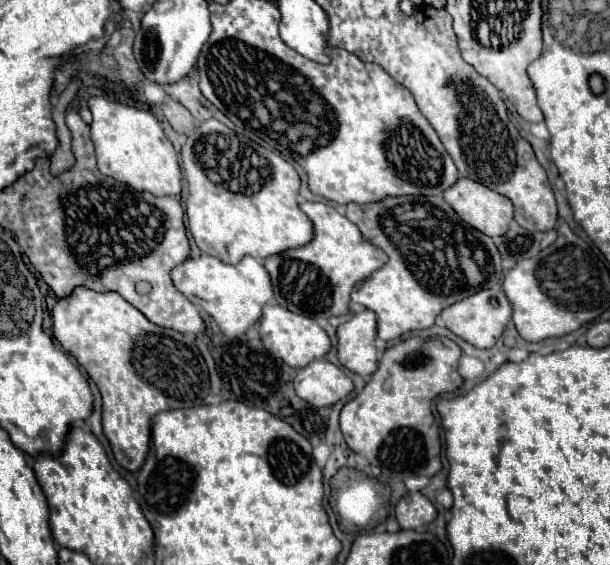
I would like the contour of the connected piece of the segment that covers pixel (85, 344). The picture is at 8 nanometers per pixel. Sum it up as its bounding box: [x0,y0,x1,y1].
[51,287,209,471]

